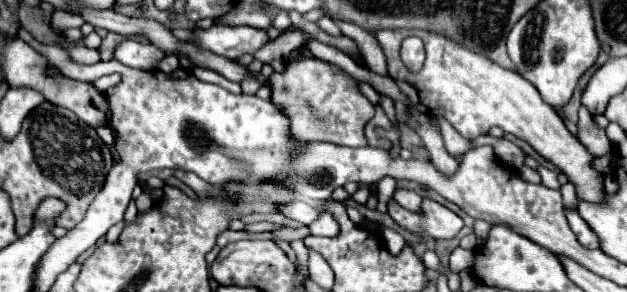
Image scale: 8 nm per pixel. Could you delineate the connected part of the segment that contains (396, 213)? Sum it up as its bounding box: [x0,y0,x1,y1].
[388,197,464,239]

